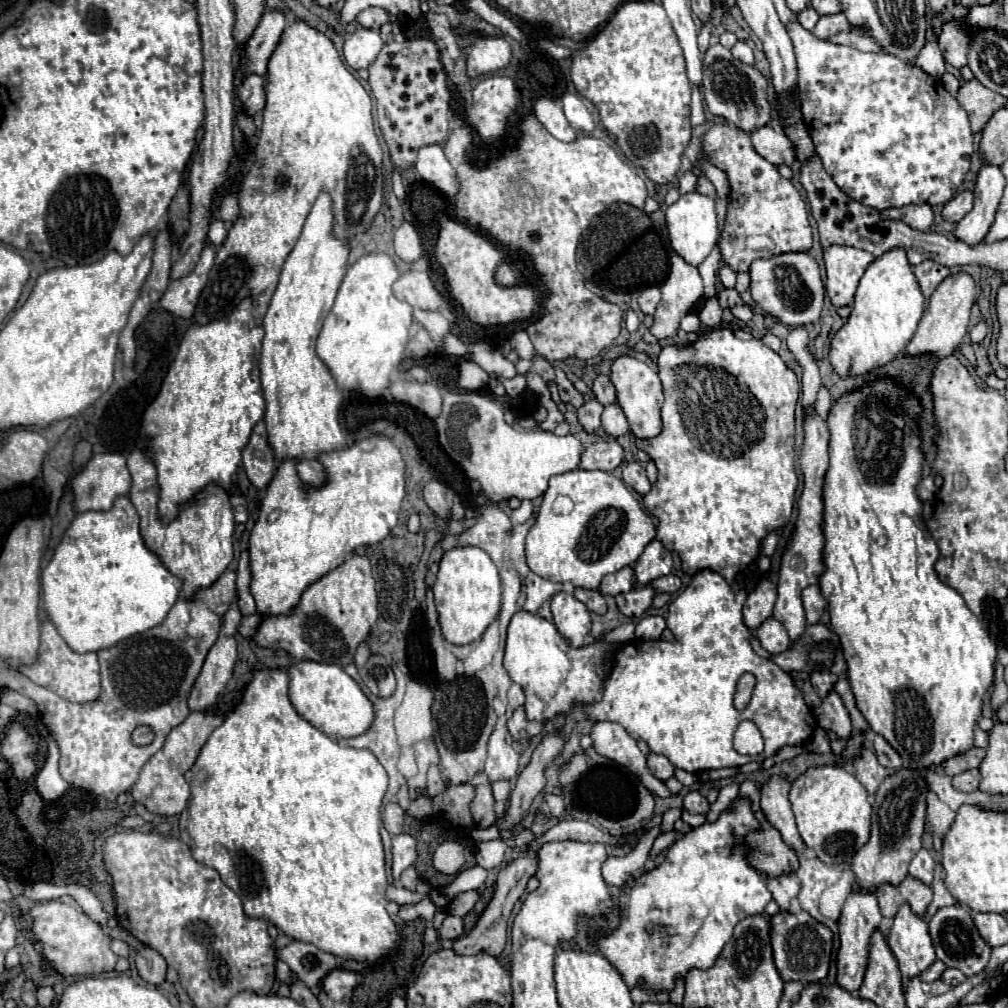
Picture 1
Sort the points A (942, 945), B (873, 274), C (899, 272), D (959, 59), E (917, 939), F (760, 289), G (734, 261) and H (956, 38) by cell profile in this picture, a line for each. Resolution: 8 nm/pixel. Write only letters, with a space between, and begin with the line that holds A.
A
B C
D H
E
F
G

